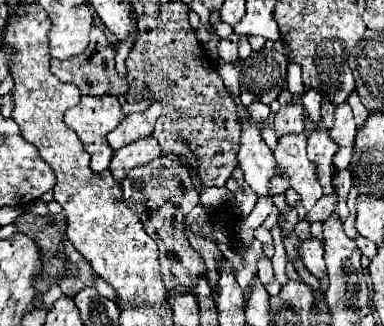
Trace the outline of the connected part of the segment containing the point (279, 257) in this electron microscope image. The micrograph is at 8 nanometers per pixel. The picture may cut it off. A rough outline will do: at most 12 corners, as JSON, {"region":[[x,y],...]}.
{"region":[[278,226],[272,230],[274,278],[280,286],[288,282],[284,272],[288,258],[278,236]]}

